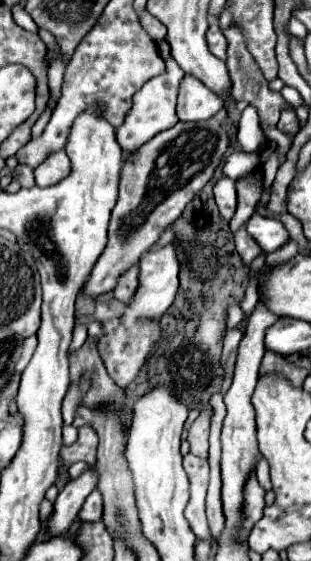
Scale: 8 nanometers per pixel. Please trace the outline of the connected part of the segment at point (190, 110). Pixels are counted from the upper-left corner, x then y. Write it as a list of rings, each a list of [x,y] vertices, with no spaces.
[[[184,76],[178,90],[176,114],[180,122],[200,122],[212,118],[224,108],[224,100],[208,90],[200,80]]]

